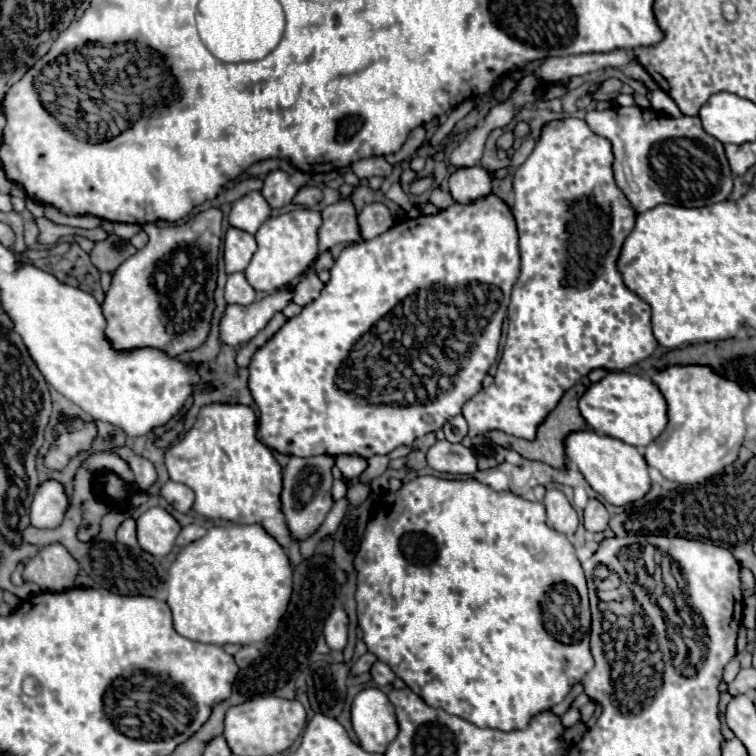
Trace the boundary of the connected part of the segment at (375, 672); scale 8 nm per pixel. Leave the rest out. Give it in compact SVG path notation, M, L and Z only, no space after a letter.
M376 662L374 666L372 666L372 670L370 670L370 674L372 674L372 680L374 680L374 684L376 686L386 686L386 684L392 684L394 682L394 672L388 668L388 664L384 664L384 662Z

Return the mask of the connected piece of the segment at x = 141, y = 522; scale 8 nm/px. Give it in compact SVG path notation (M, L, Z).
M150 508L138 520L138 544L144 552L152 552L152 556L166 556L182 526L168 514L164 508Z

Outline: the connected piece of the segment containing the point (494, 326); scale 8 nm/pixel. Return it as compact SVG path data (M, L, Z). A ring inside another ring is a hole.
M494 194L480 198L472 204L454 202L446 210L440 210L434 216L416 216L396 222L388 232L376 236L374 240L364 240L360 244L346 246L336 258L330 280L324 284L320 296L302 308L302 312L290 318L252 358L248 386L260 410L258 438L270 448L276 448L282 454L294 456L316 456L316 454L358 454L370 458L374 454L388 454L402 444L412 444L416 438L442 428L442 424L460 414L462 406L480 392L482 380L488 374L490 366L498 356L500 346L500 328L506 316L510 302L510 290L520 272L520 254L518 254L518 236L516 222L508 206ZM424 414L434 418L434 424L422 420Z

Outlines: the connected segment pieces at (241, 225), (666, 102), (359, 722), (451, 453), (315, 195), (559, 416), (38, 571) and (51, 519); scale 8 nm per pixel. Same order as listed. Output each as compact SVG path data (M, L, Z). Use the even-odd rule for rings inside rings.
M250 192L232 204L228 220L230 226L254 234L264 224L264 220L268 220L268 216L270 208L264 196L260 196L260 192Z
M654 90L650 104L656 112L660 114L668 114L668 116L682 116L682 112L676 108L676 102L664 92L664 90Z
M374 686L358 692L352 702L352 726L366 752L384 754L386 746L398 734L394 706L388 696Z
M448 440L436 442L428 450L426 458L428 458L428 466L438 470L438 472L472 476L478 470L476 456L472 454L472 450L462 446L462 444L452 444Z
M304 186L294 196L294 204L302 204L306 208L314 208L322 200L322 192L316 186Z
M578 382L574 388L570 388L570 390L564 394L564 398L560 400L560 404L550 412L548 420L546 420L544 424L540 424L536 440L528 442L528 440L512 438L512 436L508 436L508 434L504 434L504 432L490 432L490 438L492 438L496 444L504 446L504 448L516 450L520 456L524 456L524 458L528 458L528 460L540 460L540 462L544 462L544 464L550 464L552 468L566 468L564 438L566 438L568 434L572 434L572 432L578 432L578 430L590 430L588 424L586 424L586 420L582 418L580 410L578 410L578 420L576 420L576 392L578 392L578 400L580 400L582 394L586 392L586 384Z
M48 544L26 562L24 580L40 586L42 592L64 592L76 582L80 564L62 544Z
M44 482L32 502L30 520L34 528L56 528L64 518L68 508L68 498L60 482Z

